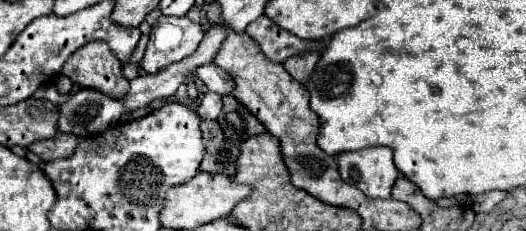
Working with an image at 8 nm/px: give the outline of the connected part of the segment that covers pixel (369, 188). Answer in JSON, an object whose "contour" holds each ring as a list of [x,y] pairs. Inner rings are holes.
{"contour":[[[390,147],[346,151],[336,159],[346,183],[358,187],[366,197],[390,197],[390,189],[398,177]]]}

